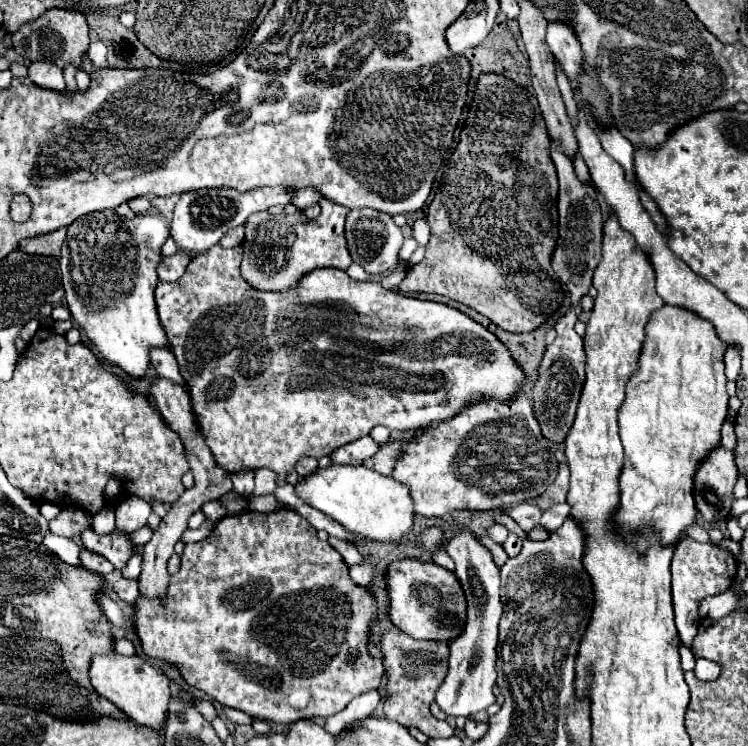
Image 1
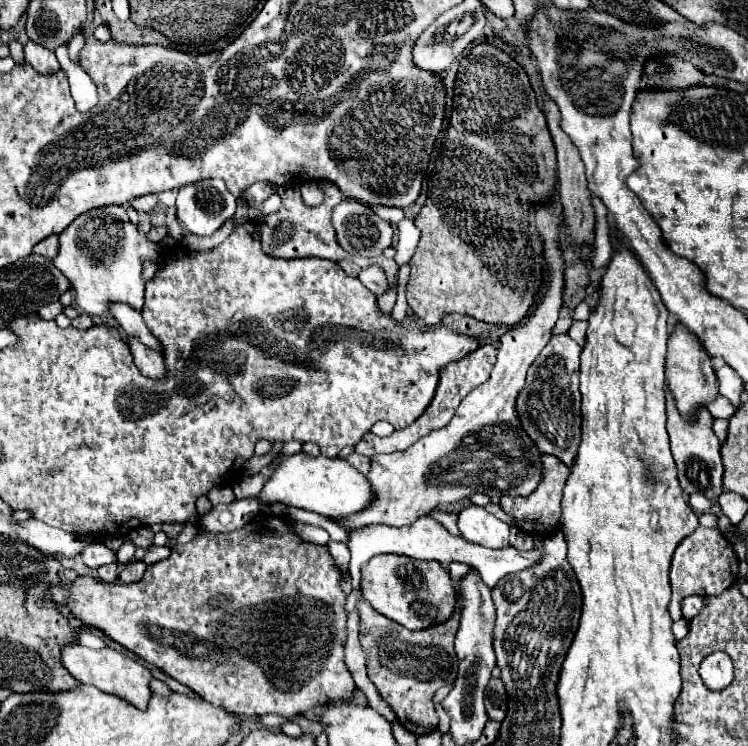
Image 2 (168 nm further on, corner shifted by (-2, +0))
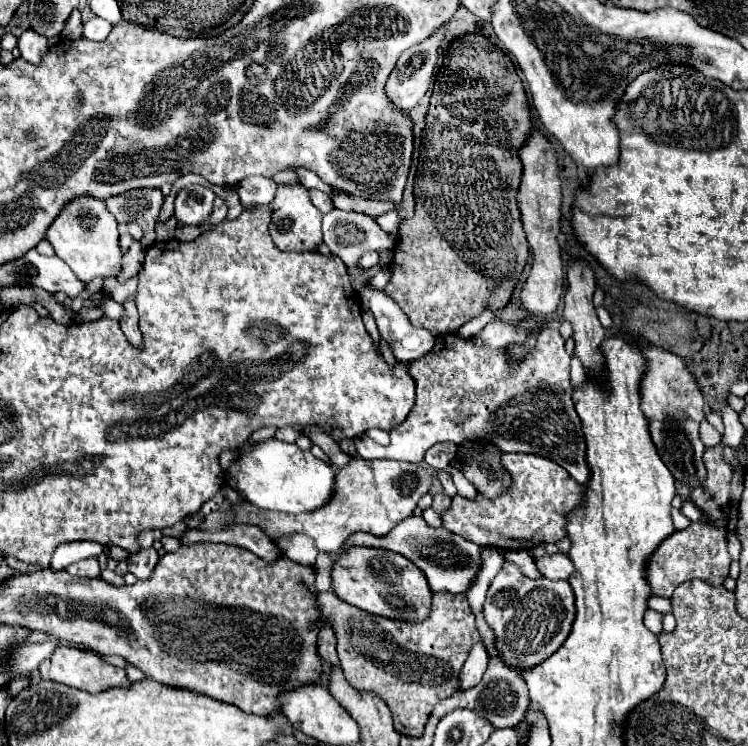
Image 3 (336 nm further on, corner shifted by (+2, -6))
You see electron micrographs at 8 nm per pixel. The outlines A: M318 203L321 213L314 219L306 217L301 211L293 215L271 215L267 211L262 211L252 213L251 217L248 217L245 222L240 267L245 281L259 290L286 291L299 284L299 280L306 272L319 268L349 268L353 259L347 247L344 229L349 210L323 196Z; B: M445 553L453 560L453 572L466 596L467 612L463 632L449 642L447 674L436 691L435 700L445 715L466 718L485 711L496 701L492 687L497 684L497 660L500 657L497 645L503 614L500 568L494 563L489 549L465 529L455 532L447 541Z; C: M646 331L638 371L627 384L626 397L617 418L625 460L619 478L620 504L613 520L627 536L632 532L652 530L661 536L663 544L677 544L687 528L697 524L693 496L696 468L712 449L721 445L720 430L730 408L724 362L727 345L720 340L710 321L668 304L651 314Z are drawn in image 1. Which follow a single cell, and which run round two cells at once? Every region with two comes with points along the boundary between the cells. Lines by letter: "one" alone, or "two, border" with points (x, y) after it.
A: one
B: one
C: one

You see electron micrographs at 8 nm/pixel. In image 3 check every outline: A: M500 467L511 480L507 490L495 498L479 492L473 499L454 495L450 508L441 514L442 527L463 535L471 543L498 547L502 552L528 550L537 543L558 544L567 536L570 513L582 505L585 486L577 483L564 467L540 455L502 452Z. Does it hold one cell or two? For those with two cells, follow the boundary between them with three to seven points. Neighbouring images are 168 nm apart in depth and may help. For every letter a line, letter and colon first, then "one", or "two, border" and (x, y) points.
A: one

